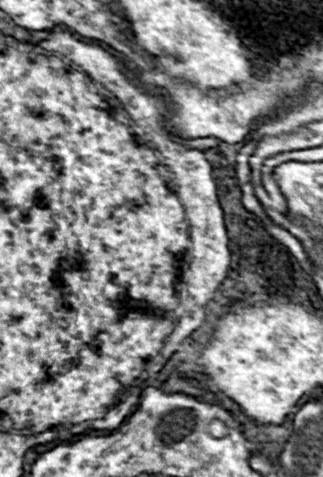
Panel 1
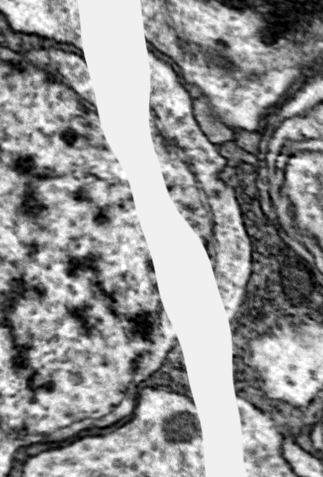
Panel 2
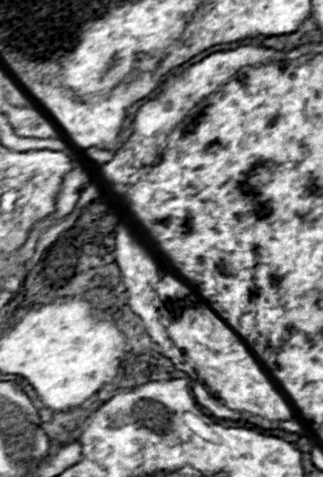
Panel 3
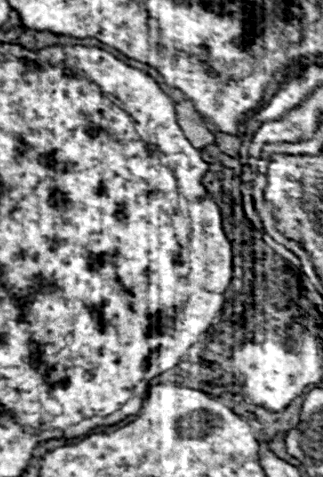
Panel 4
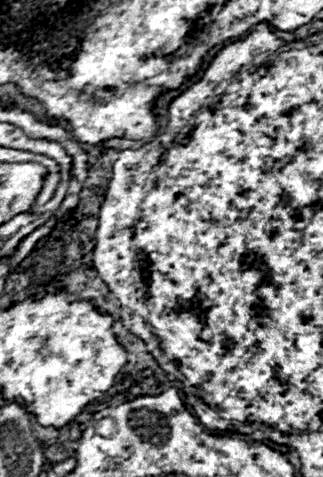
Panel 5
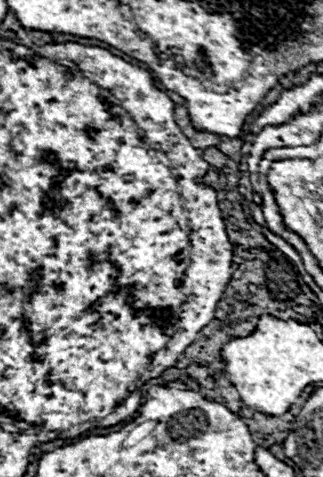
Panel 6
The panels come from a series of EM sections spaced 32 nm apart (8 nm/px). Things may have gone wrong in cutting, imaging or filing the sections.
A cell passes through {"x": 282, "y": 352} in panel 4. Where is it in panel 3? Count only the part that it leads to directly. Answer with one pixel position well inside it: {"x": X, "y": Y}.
{"x": 70, "y": 357}

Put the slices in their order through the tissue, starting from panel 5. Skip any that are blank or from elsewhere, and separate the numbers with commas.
5, 1, 3, 6, 2, 4

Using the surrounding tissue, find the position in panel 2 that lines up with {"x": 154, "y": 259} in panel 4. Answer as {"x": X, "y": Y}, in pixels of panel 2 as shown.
{"x": 133, "y": 264}

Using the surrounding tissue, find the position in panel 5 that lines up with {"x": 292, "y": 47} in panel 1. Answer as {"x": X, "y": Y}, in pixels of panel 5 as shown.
{"x": 30, "y": 47}

